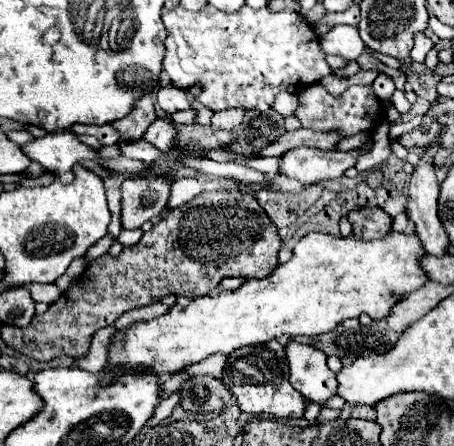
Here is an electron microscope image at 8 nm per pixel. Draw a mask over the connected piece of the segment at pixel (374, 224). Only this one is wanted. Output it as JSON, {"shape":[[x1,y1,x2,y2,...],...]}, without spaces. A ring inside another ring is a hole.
{"shape":[[364,207,354,209,348,213,348,219,352,223,352,235,360,241,372,241,382,239,392,229,392,219,386,215,380,207]]}

